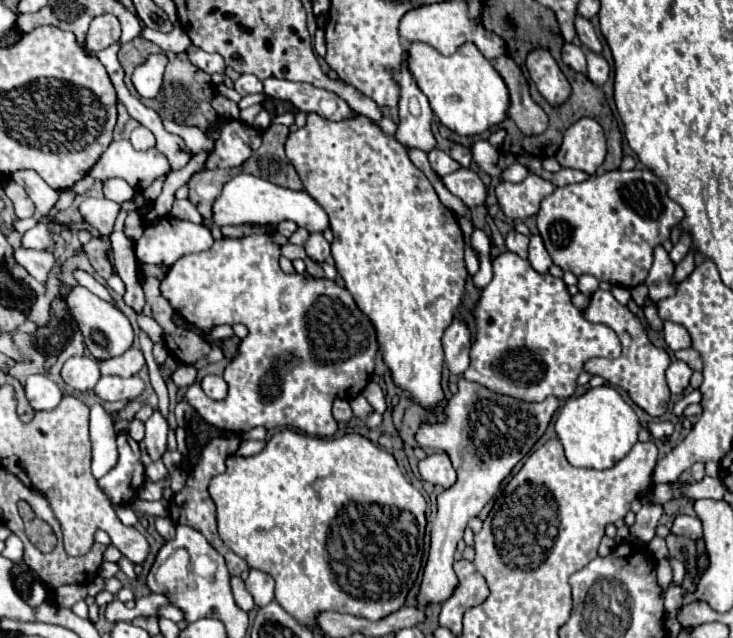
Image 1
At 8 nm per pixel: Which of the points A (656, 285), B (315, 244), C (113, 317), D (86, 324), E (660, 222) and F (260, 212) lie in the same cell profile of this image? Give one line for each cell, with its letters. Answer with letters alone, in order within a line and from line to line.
A
B
C D
E
F

